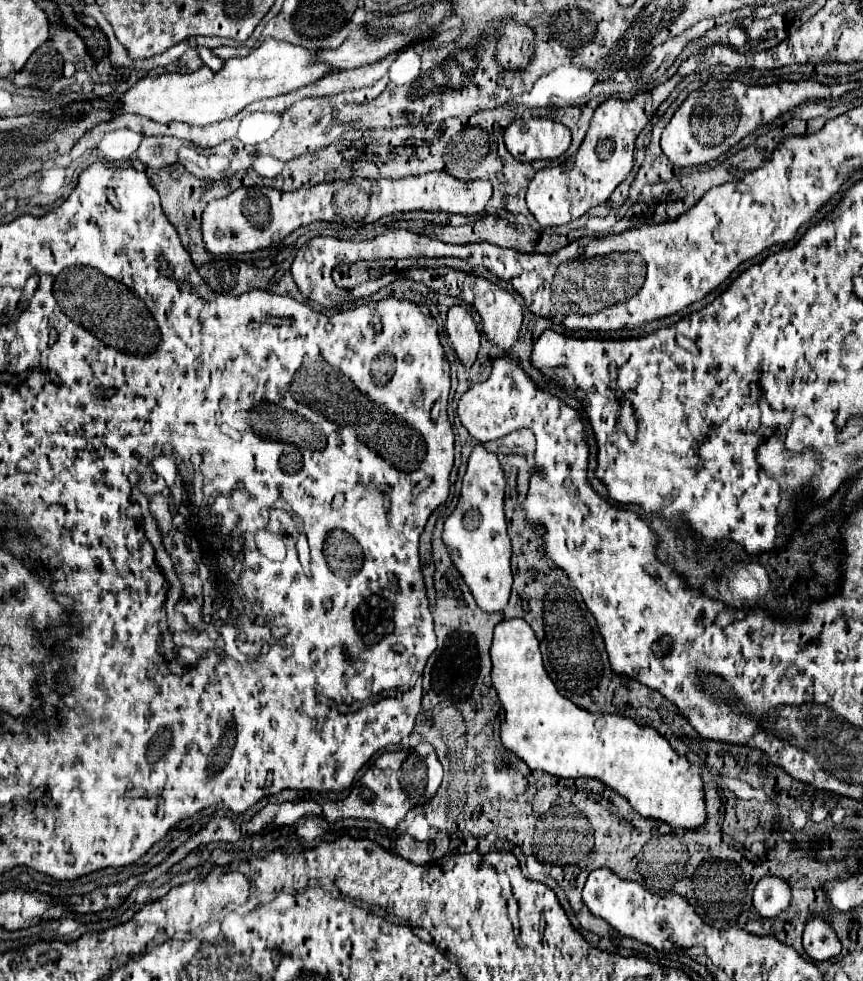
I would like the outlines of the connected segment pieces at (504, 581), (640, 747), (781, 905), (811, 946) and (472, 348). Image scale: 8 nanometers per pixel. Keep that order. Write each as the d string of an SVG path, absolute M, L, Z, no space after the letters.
M481 443L473 449L463 477L459 503L445 521L443 543L449 555L471 589L477 605L487 611L503 611L511 593L511 539L507 535L507 521L503 513L505 501L505 475L495 453L487 451Z
M507 619L495 627L493 645L491 645L491 661L493 661L493 685L501 703L501 741L505 749L513 751L519 759L523 759L531 769L541 769L545 773L557 777L593 777L625 797L631 807L641 817L651 817L665 821L671 827L681 829L699 829L707 823L705 795L703 795L703 779L693 773L687 757L677 755L669 741L661 737L653 727L641 727L629 717L621 715L605 715L605 713L589 713L577 707L571 699L563 697L553 681L549 679L543 661L539 643L535 639L533 629L523 619Z
M763 877L753 892L752 903L762 918L774 918L789 905L791 887L779 877Z
M815 915L807 921L803 933L803 949L813 961L829 961L841 953L841 941L823 915Z
M461 305L453 306L447 313L445 329L457 351L459 361L463 363L463 367L469 369L477 359L479 341L481 341L479 327L473 321L471 313Z

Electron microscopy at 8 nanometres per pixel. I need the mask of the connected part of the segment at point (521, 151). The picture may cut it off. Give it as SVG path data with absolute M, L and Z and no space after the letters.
M515 119L505 129L505 147L517 161L555 159L571 145L571 131L553 119Z

